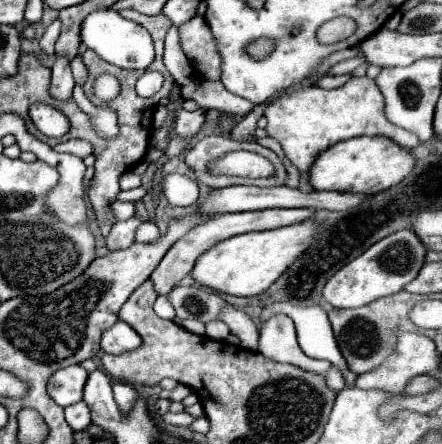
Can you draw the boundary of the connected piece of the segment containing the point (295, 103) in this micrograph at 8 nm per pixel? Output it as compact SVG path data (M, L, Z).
M350 77L350 81L338 89L322 89L318 85L302 85L292 91L286 91L278 95L264 111L264 117L268 119L266 133L268 137L276 139L290 163L300 169L308 171L312 161L320 151L326 147L346 141L352 137L374 137L382 135L392 139L404 149L414 149L420 145L418 137L414 133L408 133L396 125L392 125L384 115L384 99L380 89L372 79L364 77Z

